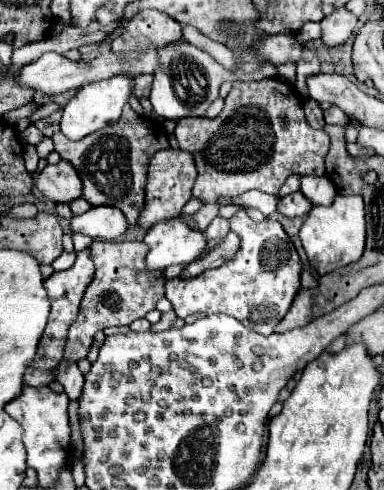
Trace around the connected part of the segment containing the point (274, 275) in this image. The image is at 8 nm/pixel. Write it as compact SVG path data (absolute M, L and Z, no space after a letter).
M238 211L234 217L230 217L230 229L242 241L238 253L222 267L208 269L204 275L194 279L182 281L176 277L166 281L166 297L180 319L194 313L226 313L238 319L250 331L270 335L290 309L292 299L300 289L300 257L278 221L262 219L256 223L246 215L246 211Z

